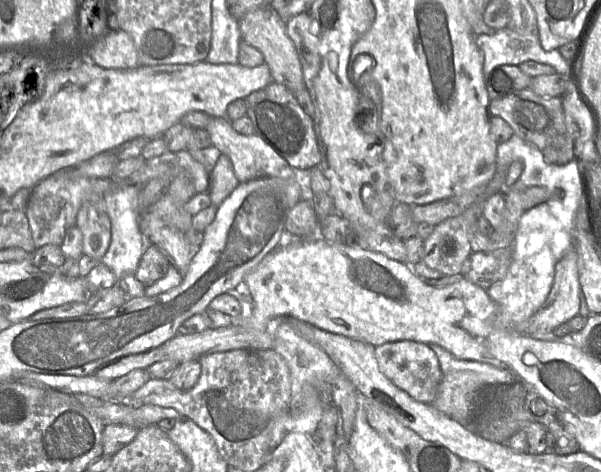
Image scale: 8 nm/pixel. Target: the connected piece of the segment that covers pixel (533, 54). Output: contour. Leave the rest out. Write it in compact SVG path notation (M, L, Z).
M505 27L494 34L477 35L476 43L483 53L485 82L495 68L501 65L519 66L528 60L550 65L558 74L566 74L569 69L569 60L558 49L545 51L542 48L539 33L516 32Z

